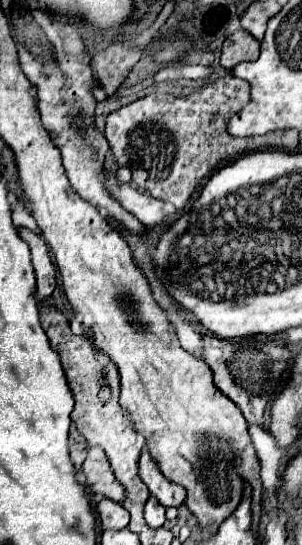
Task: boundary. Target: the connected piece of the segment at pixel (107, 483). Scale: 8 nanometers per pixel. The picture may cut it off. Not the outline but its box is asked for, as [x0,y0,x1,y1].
[82,448,126,502]

